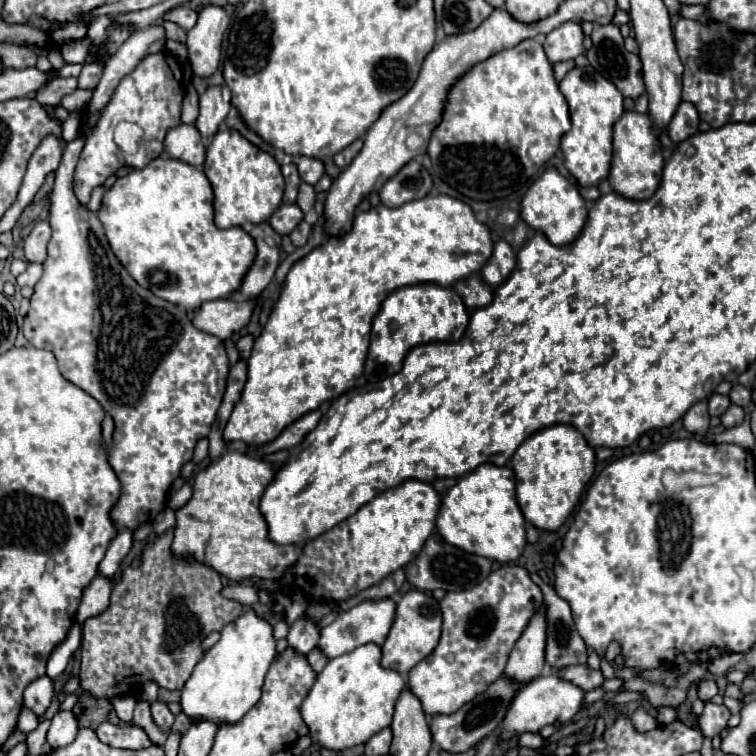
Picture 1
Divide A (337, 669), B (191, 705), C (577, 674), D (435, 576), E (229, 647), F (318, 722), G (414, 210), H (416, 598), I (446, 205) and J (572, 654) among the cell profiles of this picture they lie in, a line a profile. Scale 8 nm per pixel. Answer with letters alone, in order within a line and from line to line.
A F
B E
C
D
G I
H
J

